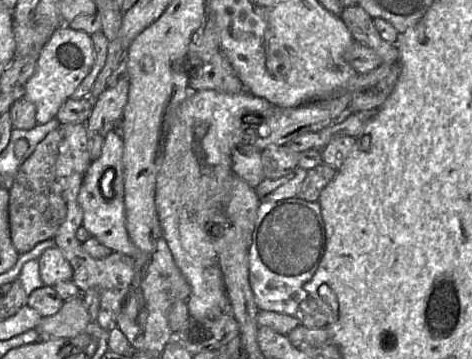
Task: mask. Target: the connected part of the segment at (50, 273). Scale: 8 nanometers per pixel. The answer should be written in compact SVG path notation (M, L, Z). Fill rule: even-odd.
M57 246L46 249L38 258L38 263L40 277L46 286L71 281L72 266Z

